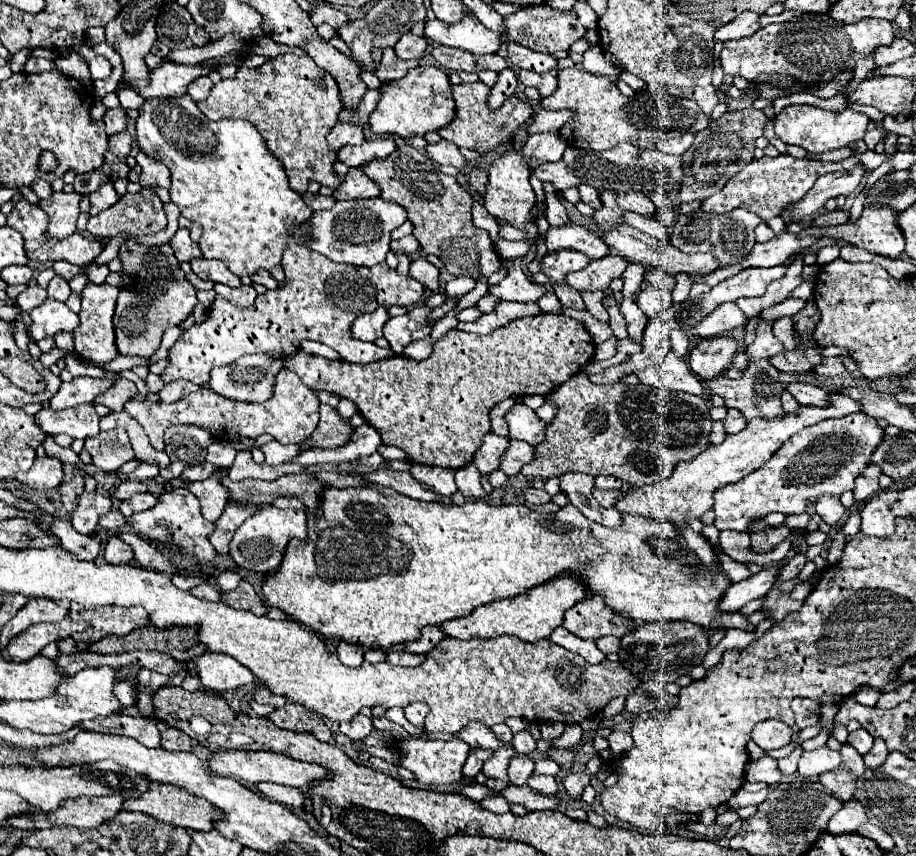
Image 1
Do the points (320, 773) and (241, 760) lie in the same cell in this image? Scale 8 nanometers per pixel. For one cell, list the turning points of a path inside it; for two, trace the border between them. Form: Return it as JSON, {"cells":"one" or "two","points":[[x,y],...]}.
{"cells":"one","points":[[265,770]]}

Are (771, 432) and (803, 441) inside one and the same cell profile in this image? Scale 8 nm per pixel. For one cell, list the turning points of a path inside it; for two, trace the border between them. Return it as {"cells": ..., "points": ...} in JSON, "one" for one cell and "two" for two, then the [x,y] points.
{"cells":"two","points":[[769,460],[780,450],[785,441],[788,441],[793,435],[805,430],[805,427],[813,426],[815,423],[822,421]]}

